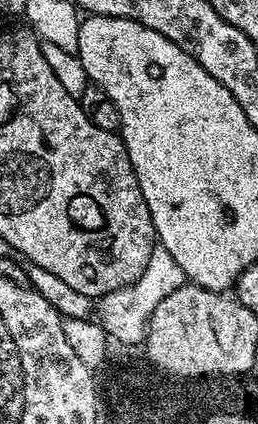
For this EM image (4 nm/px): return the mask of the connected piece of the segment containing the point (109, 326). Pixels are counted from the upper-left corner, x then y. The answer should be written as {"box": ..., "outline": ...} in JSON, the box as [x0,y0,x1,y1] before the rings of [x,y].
{"box":[95,244,185,347],"outline":[[[157,244],[154,252],[150,252],[150,260],[146,263],[142,276],[138,276],[134,284],[118,288],[114,292],[106,292],[98,299],[95,303],[97,314],[95,317],[111,341],[129,341],[134,347],[139,347],[147,335],[148,321],[154,308],[158,308],[158,304],[162,304],[162,300],[166,300],[170,292],[178,292],[178,288],[182,288],[185,284],[182,267],[174,261],[174,256],[170,256],[170,252],[166,252],[164,246]]]}

